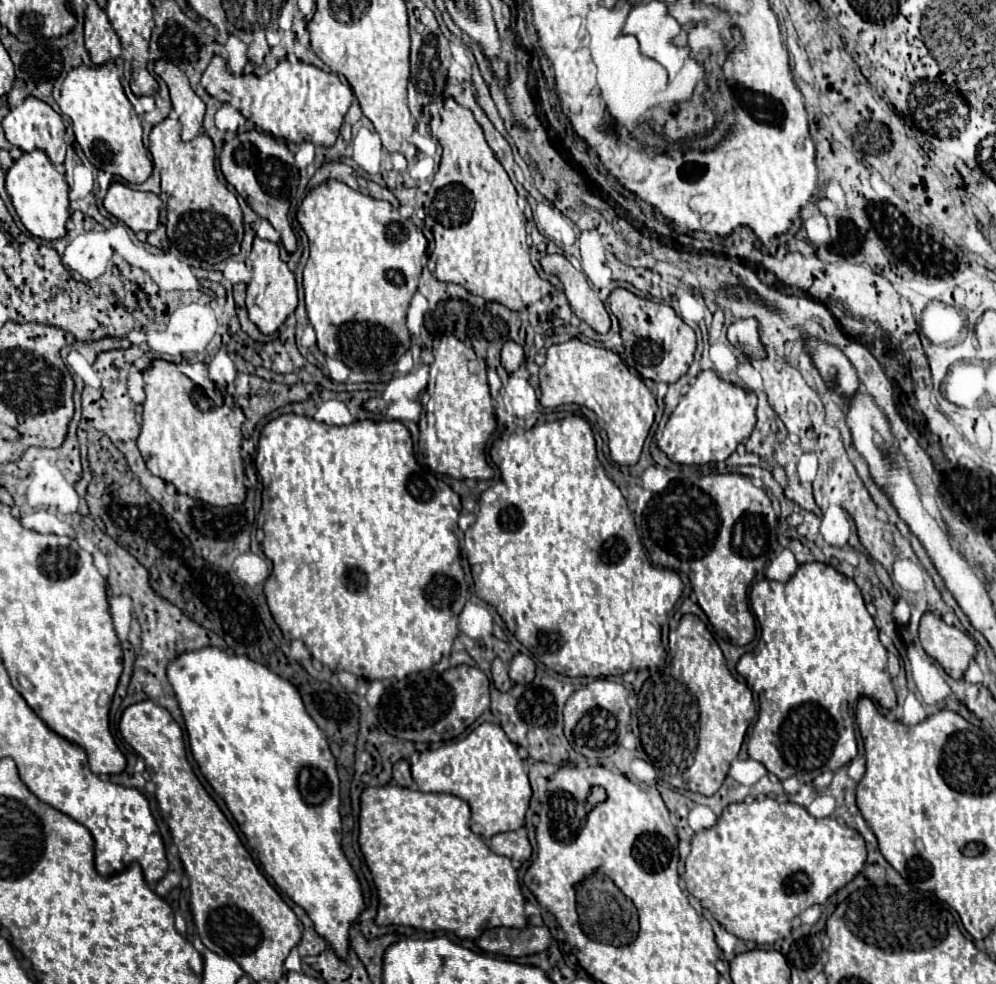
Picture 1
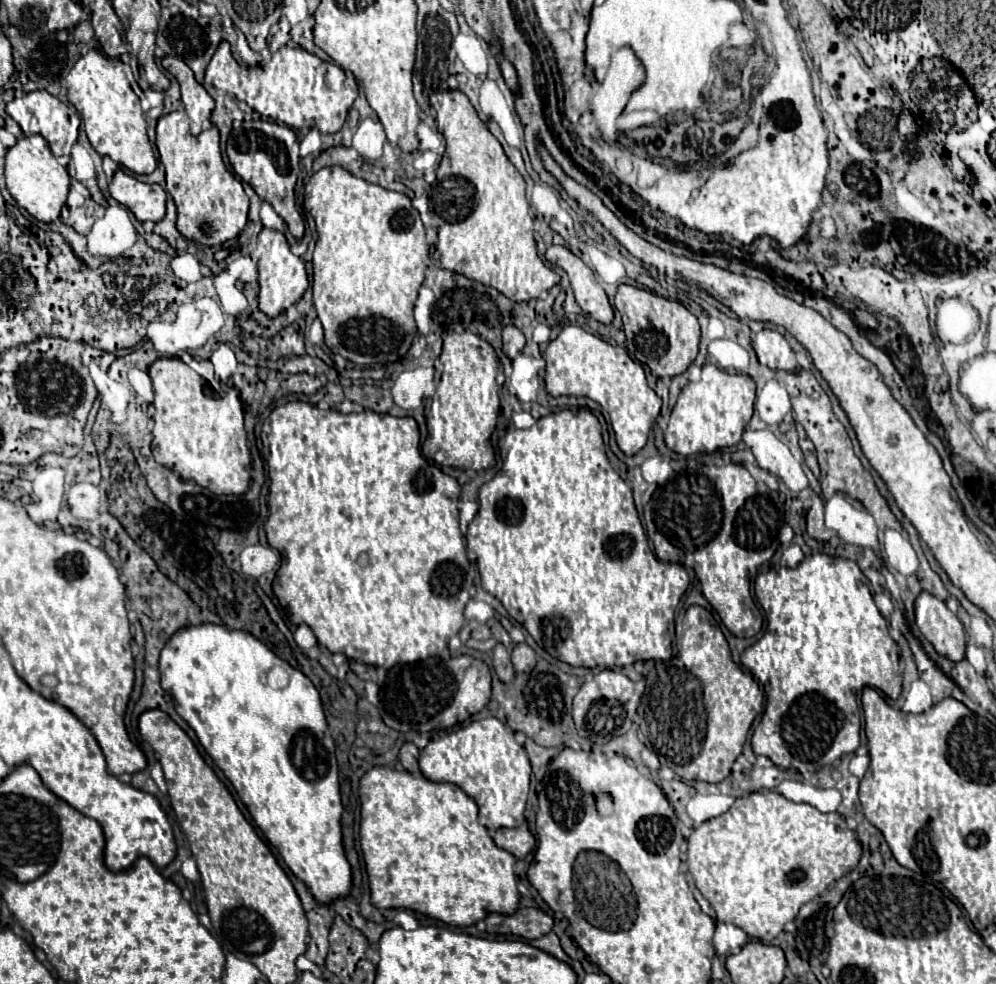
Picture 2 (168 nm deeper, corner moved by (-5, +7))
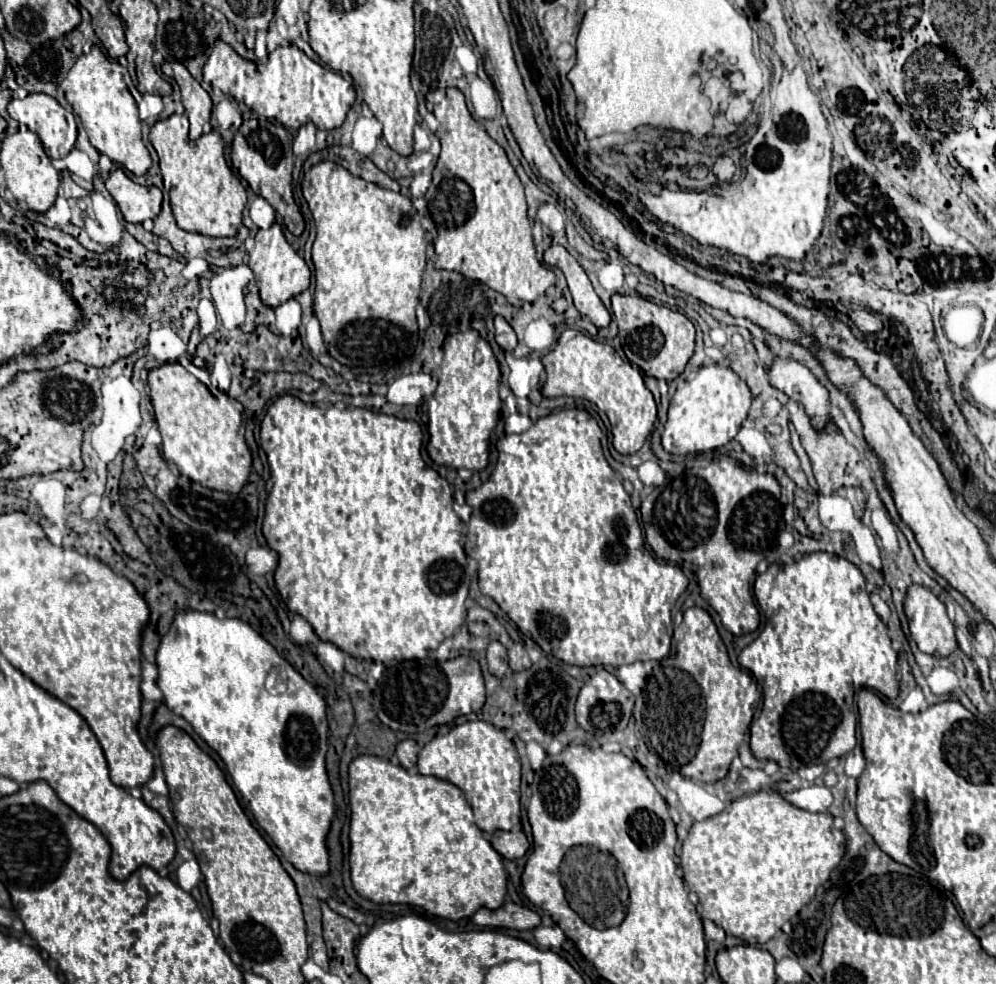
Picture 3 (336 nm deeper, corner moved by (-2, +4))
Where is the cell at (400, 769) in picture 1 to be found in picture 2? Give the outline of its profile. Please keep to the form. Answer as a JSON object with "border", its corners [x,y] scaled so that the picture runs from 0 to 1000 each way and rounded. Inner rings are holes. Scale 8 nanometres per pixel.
{"border":[[[408,754],[408,756],[402,760],[402,766],[400,766],[402,776],[404,776],[412,787],[420,787],[420,785],[422,785],[422,783],[420,783],[420,766],[422,766],[422,762],[420,762],[420,758],[414,756],[414,754]]]}

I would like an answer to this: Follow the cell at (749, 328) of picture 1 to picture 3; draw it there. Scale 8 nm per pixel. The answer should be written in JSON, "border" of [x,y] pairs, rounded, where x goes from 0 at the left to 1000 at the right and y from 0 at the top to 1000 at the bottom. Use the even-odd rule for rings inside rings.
{"border":[[[778,361],[772,371],[772,389],[788,397],[794,405],[806,410],[820,436],[828,434],[828,430],[834,426],[830,395],[802,367]]]}

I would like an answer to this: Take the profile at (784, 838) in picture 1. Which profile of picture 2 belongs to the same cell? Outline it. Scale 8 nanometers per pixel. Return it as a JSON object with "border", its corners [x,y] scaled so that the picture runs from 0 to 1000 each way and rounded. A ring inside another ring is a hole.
{"border":[[[773,803],[769,807],[755,805],[749,811],[739,811],[731,825],[703,837],[691,852],[689,868],[697,900],[717,923],[719,935],[745,943],[753,953],[773,957],[787,945],[789,937],[799,933],[805,919],[823,911],[835,896],[861,878],[865,862],[843,827],[827,827],[813,817],[793,815]]]}

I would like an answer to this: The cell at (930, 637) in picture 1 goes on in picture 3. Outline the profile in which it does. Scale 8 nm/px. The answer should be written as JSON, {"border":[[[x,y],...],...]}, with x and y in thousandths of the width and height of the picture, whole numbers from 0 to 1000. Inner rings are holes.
{"border":[[[915,595],[909,609],[913,641],[927,664],[951,668],[961,660],[959,637],[951,627],[949,615],[929,597]]]}

